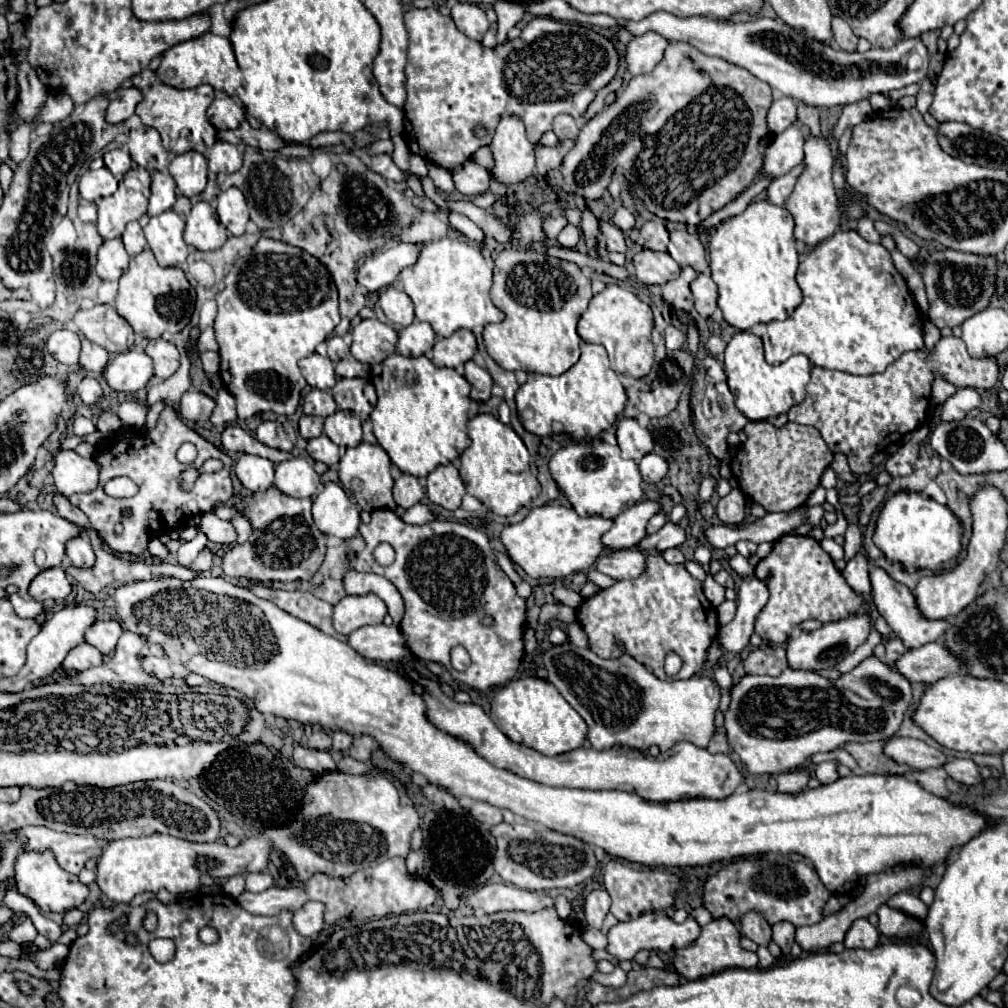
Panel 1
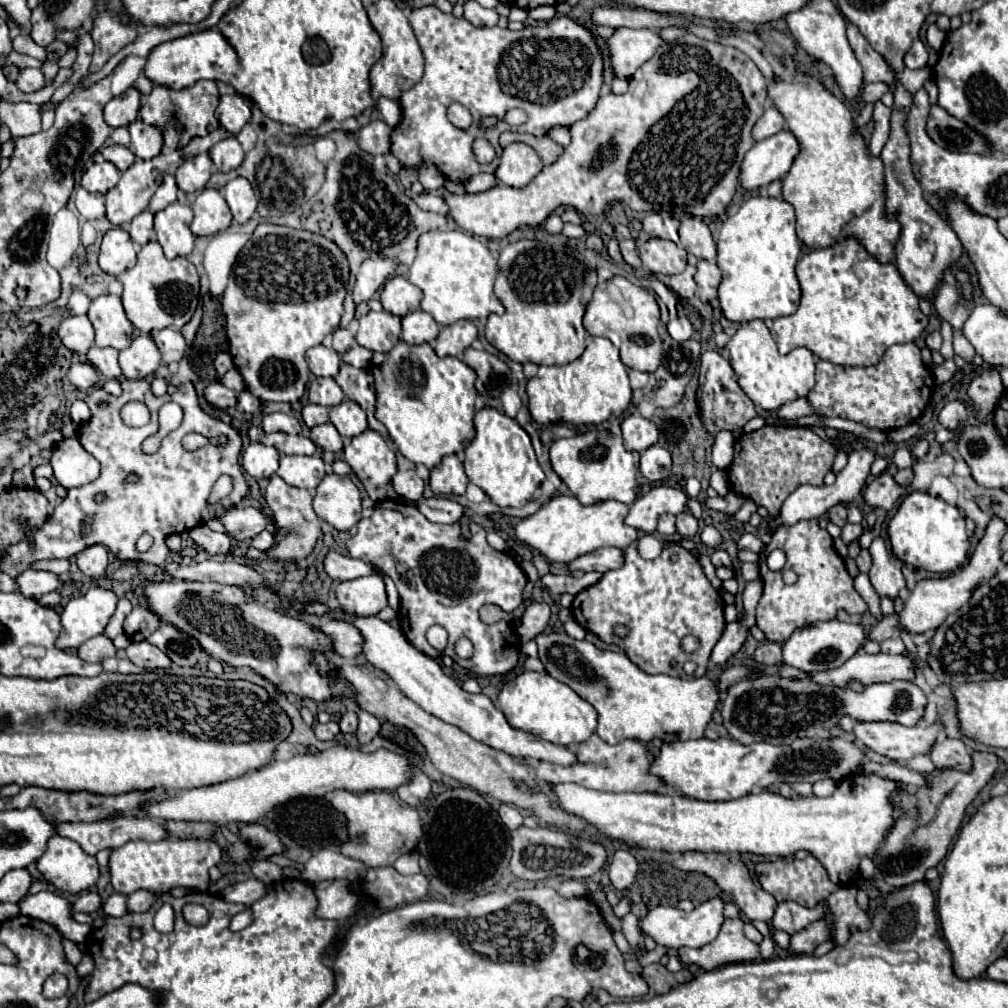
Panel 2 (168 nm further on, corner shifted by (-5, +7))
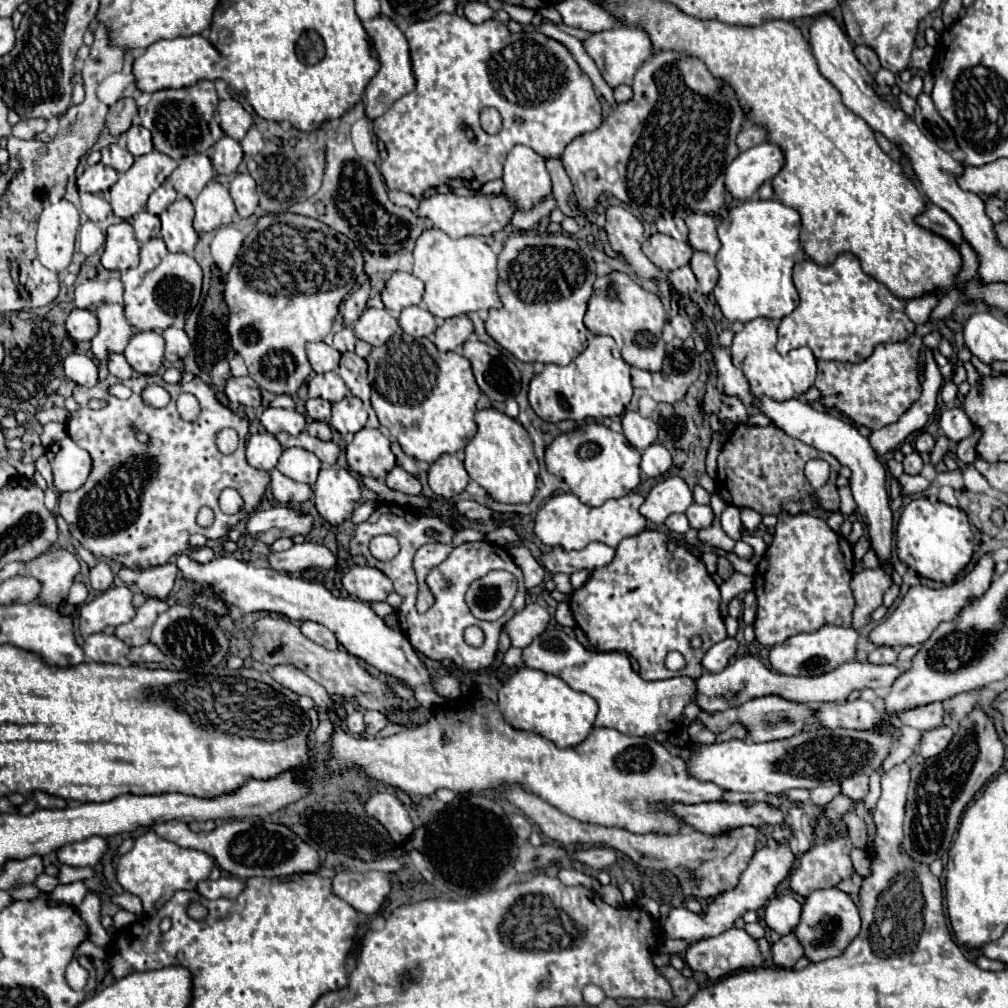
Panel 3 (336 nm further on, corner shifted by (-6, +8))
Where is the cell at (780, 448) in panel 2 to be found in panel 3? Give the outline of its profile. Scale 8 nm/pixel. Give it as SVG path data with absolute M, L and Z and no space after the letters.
M739 424L729 434L729 440L725 442L719 460L717 460L717 494L725 500L735 504L737 508L753 508L759 514L799 514L813 510L811 496L815 494L803 474L803 468L809 460L821 458L827 460L831 466L831 476L825 486L817 490L817 498L821 500L821 508L829 512L839 510L839 494L835 486L837 472L841 468L839 460L831 454L823 454L815 448L809 448L807 444L801 444L801 440L793 440L791 436L785 436L781 428L777 426L751 426L751 424Z

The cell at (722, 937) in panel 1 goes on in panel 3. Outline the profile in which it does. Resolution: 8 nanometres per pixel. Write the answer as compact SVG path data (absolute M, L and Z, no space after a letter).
M735 926L721 932L719 936L705 938L705 940L691 944L687 948L687 954L685 954L685 964L693 972L707 974L709 980L713 980L713 982L727 976L729 972L735 972L735 970L741 970L741 968L753 968L753 966L759 966L761 962L763 962L763 958L761 958L757 940L753 940L743 928L735 928Z

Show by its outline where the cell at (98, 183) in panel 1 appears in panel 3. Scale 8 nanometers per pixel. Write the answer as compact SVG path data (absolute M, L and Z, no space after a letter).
M99 162L95 166L85 168L85 172L77 178L77 188L81 192L99 194L99 192L107 192L115 182L117 182L117 172Z

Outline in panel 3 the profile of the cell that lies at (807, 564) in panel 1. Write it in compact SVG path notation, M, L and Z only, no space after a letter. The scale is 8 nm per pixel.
M779 514L777 526L773 534L773 542L757 564L755 580L755 596L757 596L757 618L755 618L755 634L763 646L775 646L785 642L789 636L799 632L815 632L825 624L849 626L853 618L855 598L849 588L853 574L853 546L837 532L833 532L825 520L815 518L811 514Z

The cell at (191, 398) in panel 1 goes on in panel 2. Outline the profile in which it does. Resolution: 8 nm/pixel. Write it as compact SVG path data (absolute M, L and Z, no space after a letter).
M210 383L206 389L204 389L204 397L210 405L214 407L220 407L220 409L228 409L228 407L234 407L239 393L236 391L230 391L228 387L224 387L222 383Z

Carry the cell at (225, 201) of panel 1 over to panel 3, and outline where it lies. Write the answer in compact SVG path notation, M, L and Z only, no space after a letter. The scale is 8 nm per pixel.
M237 174L231 180L231 198L235 202L237 214L241 218L249 218L257 208L257 186L249 174Z

